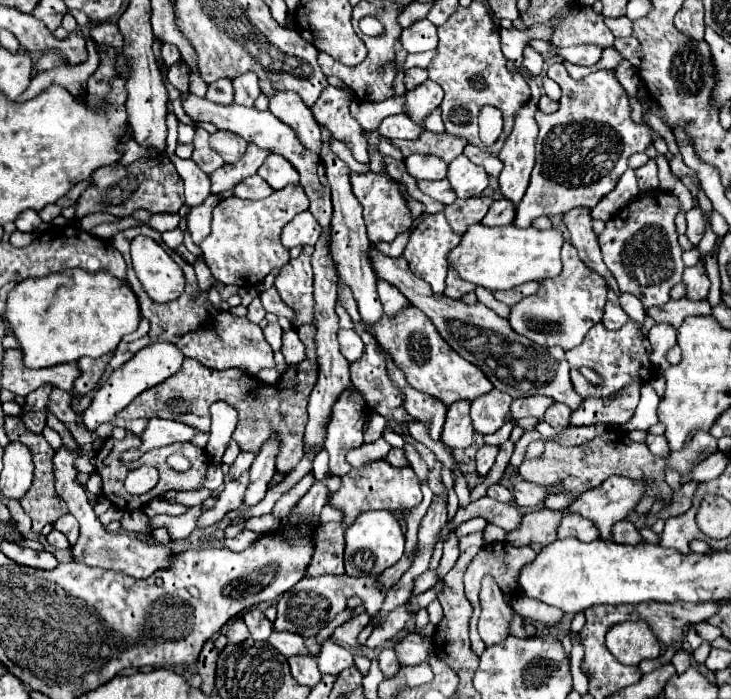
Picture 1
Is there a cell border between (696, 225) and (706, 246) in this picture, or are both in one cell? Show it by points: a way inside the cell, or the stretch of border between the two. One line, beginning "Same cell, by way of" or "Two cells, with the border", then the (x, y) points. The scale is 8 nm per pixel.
Two cells, with the border (697, 247), (700, 244), (701, 238), (703, 238), (706, 229), (709, 226)

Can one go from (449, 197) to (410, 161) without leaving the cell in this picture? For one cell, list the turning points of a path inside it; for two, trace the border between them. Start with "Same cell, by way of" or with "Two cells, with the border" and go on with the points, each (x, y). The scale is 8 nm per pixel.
Two cells, with the border (416, 181), (437, 181), (446, 179)

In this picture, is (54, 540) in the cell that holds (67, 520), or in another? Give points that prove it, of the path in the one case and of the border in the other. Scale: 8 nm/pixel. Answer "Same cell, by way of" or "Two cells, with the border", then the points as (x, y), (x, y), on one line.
Two cells, with the border (54, 529), (58, 530), (59, 532), (63, 532), (63, 534), (65, 534), (66, 536), (66, 539), (69, 539), (69, 542), (72, 545)

